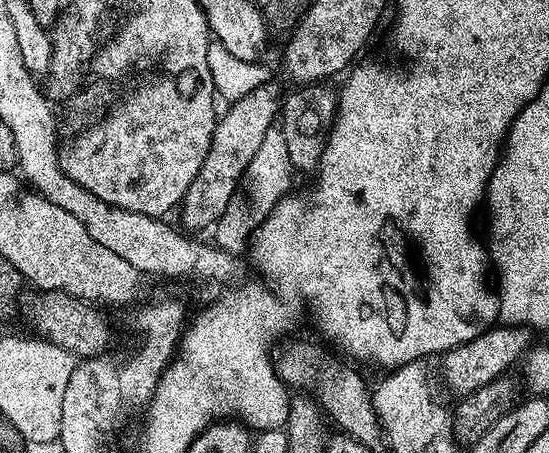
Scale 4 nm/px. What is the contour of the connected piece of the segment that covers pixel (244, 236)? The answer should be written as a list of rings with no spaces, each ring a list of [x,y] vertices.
[[[272,126],[263,135],[263,140],[247,167],[245,187],[247,185],[250,195],[247,213],[232,212],[230,216],[228,214],[221,216],[213,229],[213,233],[215,233],[213,243],[217,248],[232,257],[242,258],[248,250],[255,230],[262,225],[263,220],[282,198],[290,194],[293,176],[295,176],[295,170],[293,164],[290,163],[287,141],[283,137],[280,126]]]

